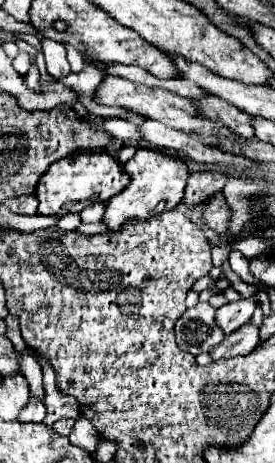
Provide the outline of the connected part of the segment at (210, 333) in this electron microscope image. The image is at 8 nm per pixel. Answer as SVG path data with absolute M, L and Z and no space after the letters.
M200 302L188 308L176 322L176 344L190 354L212 352L212 348L224 340L222 330L214 322L214 308L208 302Z

